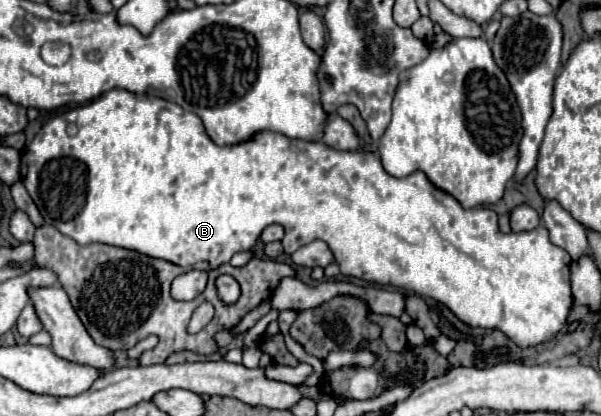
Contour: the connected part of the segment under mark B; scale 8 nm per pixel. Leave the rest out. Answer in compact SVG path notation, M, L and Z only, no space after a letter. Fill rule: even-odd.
M111 89L109 93L97 97L81 107L75 107L61 117L53 117L51 121L47 121L41 127L41 131L35 135L35 139L23 149L21 159L23 159L23 167L27 169L27 173L21 173L21 181L27 187L35 205L39 207L45 223L53 225L63 235L75 239L81 245L107 243L107 245L115 245L115 247L123 247L123 249L133 249L143 255L149 255L149 257L165 259L179 267L191 267L199 261L207 261L211 265L211 269L217 269L219 265L229 263L233 253L249 251L267 225L279 223L285 229L285 237L283 237L285 253L293 253L295 249L299 249L315 239L321 239L333 251L335 261L341 267L343 275L371 281L377 285L393 285L393 287L399 287L405 291L413 291L421 297L431 297L431 299L447 305L457 315L457 319L461 319L463 323L467 323L471 327L483 327L483 329L501 329L519 347L539 345L539 343L553 339L563 329L563 325L567 321L567 313L573 305L571 285L569 285L571 257L565 249L559 249L557 245L551 243L545 225L539 225L527 233L503 235L503 233L499 233L499 227L497 227L497 215L491 209L467 209L465 211L449 193L435 189L431 185L431 181L427 179L427 175L421 171L407 175L407 179L391 177L383 169L377 153L373 153L373 151L367 153L365 149L355 149L351 153L343 153L339 149L331 149L331 147L323 145L323 141L295 141L295 139L283 137L283 133L271 133L271 131L255 133L255 137L251 137L251 141L241 141L239 145L219 147L207 137L203 123L199 121L199 117L195 117L195 113L185 111L179 105L169 103L161 97L127 93L127 89ZM71 125L75 125L75 129L77 129L75 135L69 133Z

